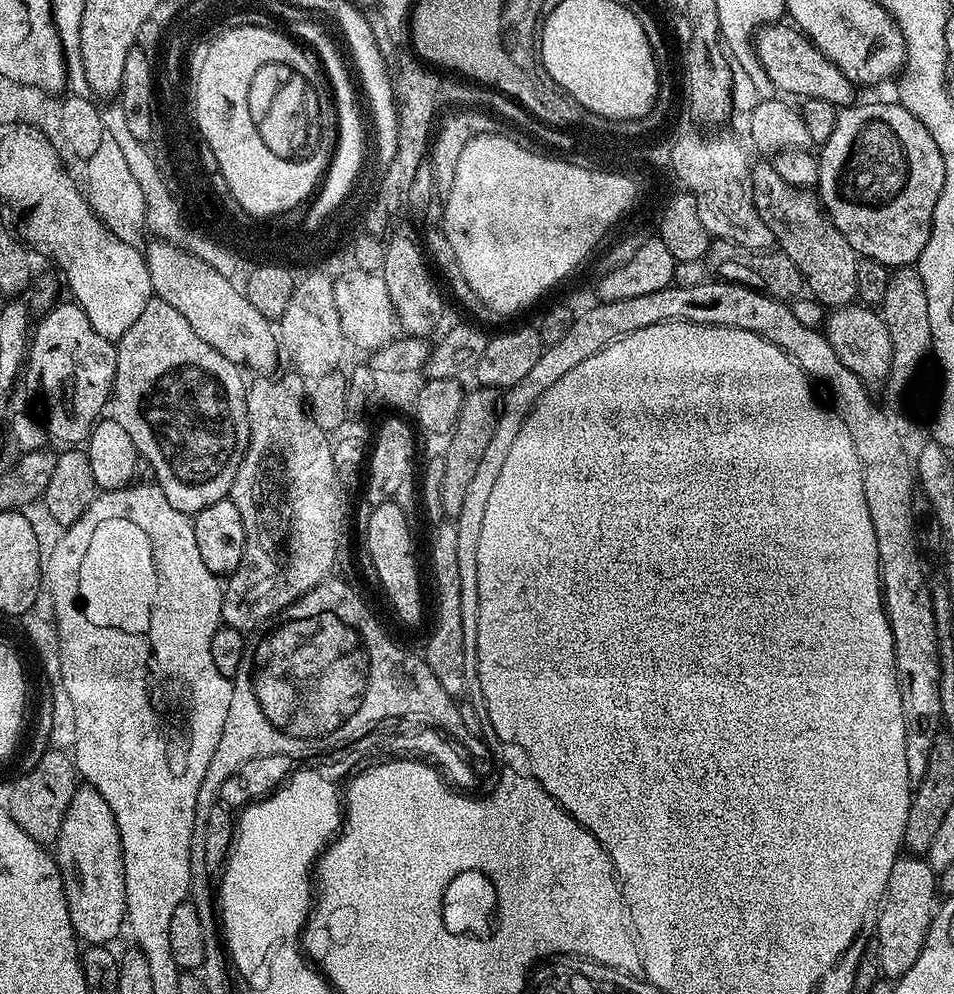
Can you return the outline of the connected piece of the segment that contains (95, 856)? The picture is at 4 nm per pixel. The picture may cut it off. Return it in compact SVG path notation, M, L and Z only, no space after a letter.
M91 786L77 787L54 841L56 864L62 874L66 906L77 937L85 945L111 945L126 924L126 878L124 851L118 822L106 806L106 798Z

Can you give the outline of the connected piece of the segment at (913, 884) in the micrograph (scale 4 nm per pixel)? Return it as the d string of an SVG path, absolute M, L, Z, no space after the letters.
M904 854L897 859L884 898L880 901L874 933L874 947L880 959L880 971L885 977L898 978L918 962L918 954L926 942L926 934L938 907L937 875L927 859L919 855Z

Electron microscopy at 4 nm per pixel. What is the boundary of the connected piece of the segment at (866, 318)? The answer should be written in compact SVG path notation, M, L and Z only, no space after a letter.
M860 302L845 304L843 308L834 308L827 313L828 321L822 324L822 331L827 336L830 346L838 358L870 390L876 390L883 380L887 381L892 374L892 342L890 330L886 326L883 315L872 308L863 308Z

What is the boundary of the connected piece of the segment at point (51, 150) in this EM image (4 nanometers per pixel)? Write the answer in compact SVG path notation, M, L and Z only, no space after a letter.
M38 135L24 136L24 184L28 184L28 188L24 188L24 208L28 208L28 224L18 224L18 232L28 232L23 243L33 249L36 247L64 271L64 280L72 291L71 299L80 305L86 318L90 318L90 326L94 326L102 338L119 342L154 299L148 262L143 251L116 238L95 216L81 185L76 185L71 174L60 165L54 144L51 139L40 140Z

